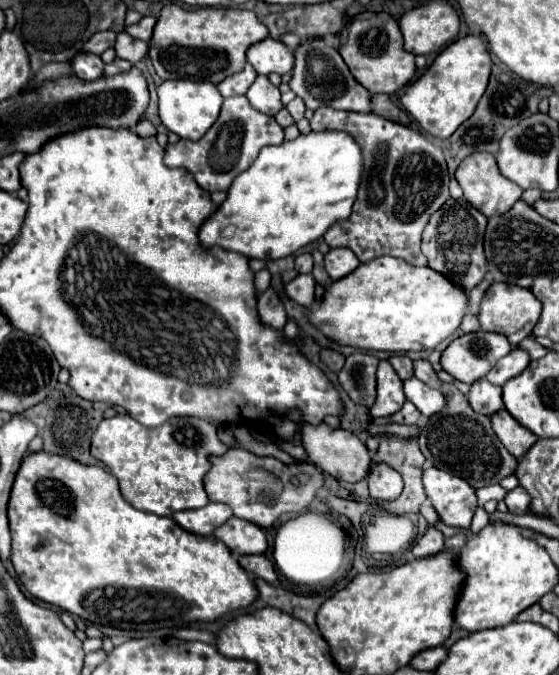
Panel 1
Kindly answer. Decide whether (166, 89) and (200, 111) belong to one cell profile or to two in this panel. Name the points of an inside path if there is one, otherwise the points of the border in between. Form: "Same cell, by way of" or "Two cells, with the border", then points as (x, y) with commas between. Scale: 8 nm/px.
Same cell, by way of (187, 103)

